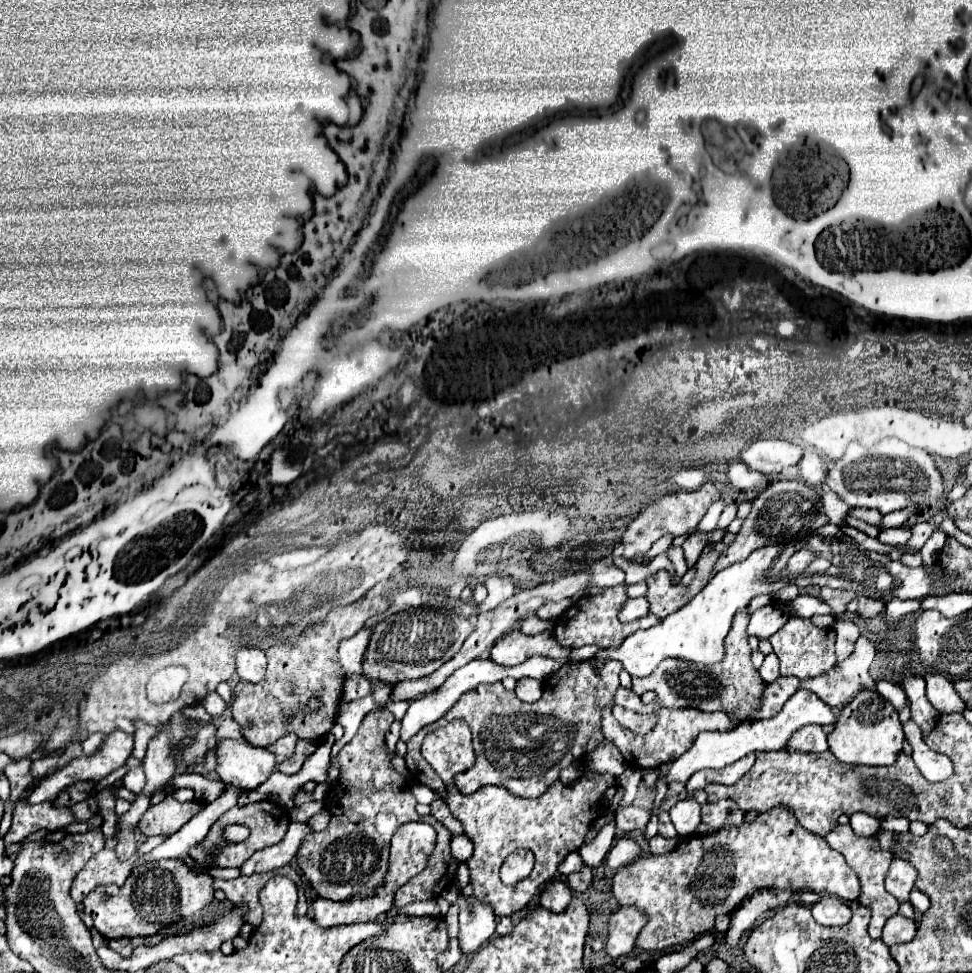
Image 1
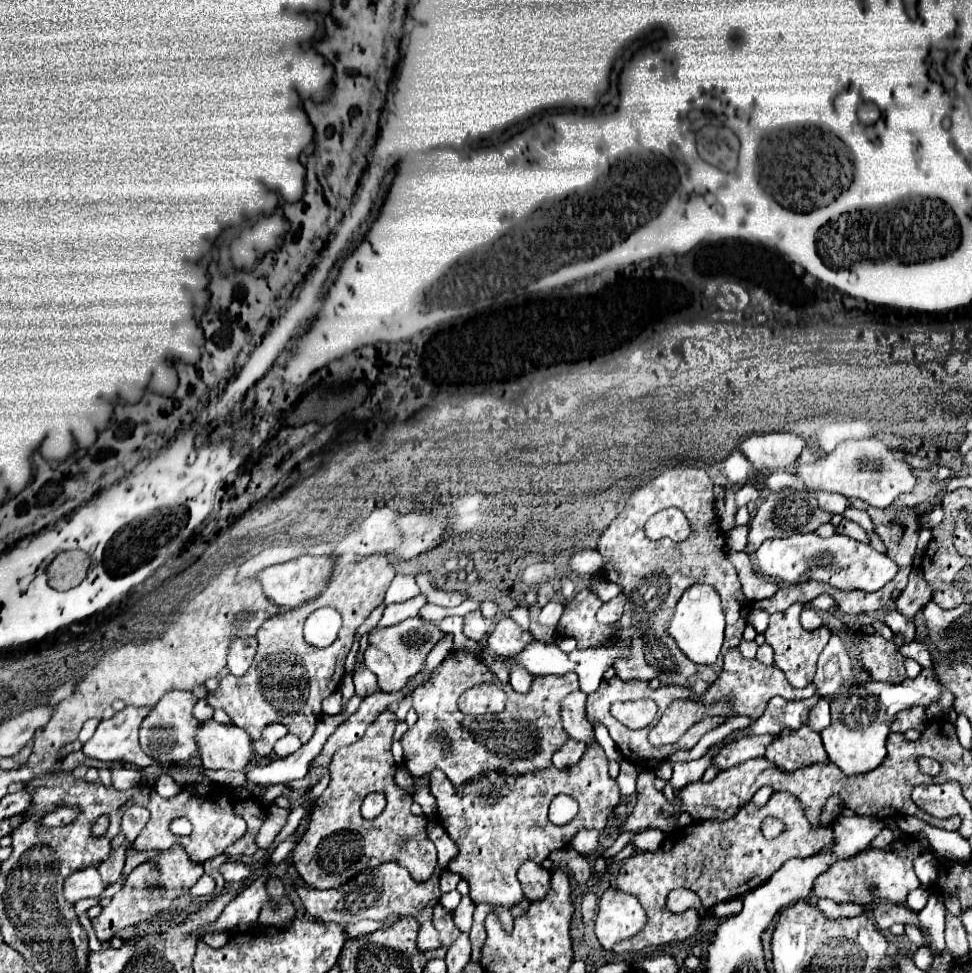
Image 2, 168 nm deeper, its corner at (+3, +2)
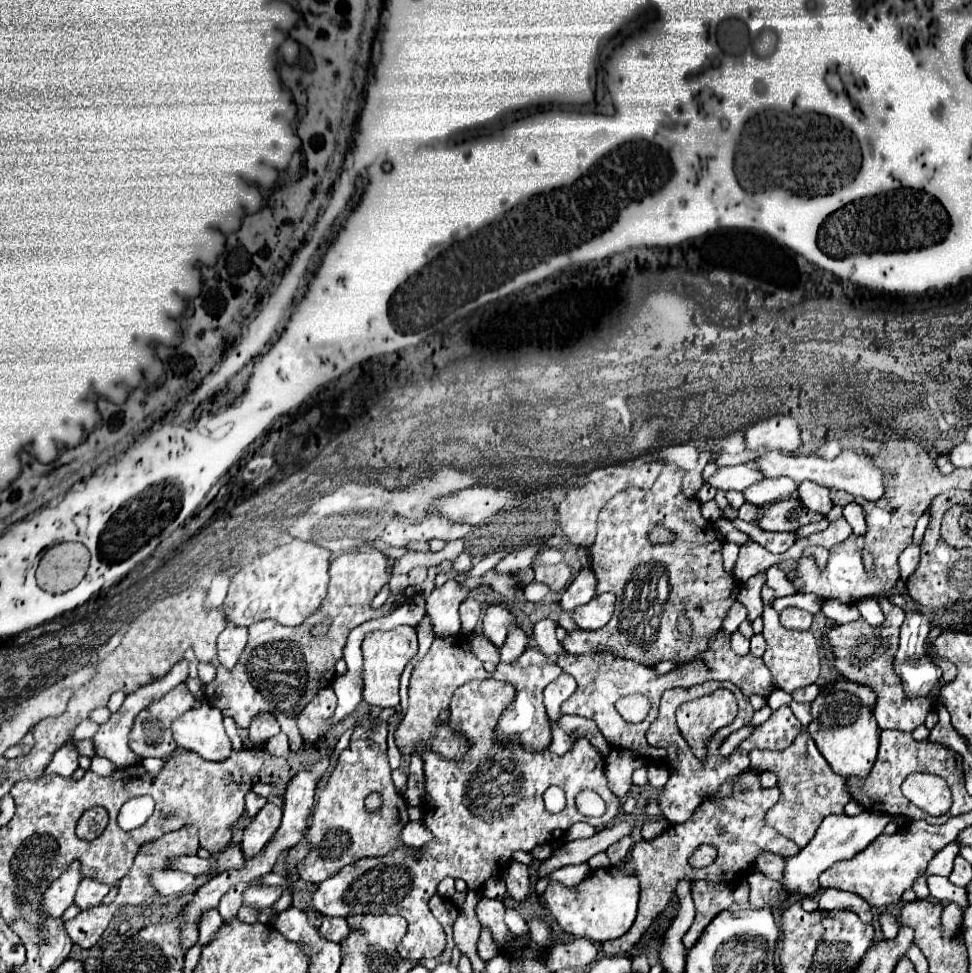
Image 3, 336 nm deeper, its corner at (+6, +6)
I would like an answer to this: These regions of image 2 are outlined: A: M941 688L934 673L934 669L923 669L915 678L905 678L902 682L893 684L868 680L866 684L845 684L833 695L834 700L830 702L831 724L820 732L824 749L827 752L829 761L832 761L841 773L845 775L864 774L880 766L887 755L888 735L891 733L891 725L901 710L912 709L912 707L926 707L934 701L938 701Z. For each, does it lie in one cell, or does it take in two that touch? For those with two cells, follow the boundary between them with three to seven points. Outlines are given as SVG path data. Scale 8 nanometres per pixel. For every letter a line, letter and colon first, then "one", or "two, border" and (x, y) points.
A: one

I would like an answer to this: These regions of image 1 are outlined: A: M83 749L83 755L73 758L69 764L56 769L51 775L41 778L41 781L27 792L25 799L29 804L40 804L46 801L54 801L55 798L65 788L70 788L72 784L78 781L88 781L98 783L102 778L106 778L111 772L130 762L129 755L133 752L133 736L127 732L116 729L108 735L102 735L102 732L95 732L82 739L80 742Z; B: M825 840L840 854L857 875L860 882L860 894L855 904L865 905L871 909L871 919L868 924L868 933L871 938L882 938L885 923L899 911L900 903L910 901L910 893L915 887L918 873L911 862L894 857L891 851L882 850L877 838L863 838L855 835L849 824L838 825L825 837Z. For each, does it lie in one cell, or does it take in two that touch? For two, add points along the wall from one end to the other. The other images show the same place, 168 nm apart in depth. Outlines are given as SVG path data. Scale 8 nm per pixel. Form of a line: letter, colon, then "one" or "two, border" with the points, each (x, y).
A: two, border (106, 735), (94, 752), (89, 754), (83, 753)
B: two, border (894, 857), (886, 871), (883, 886), (899, 903)

